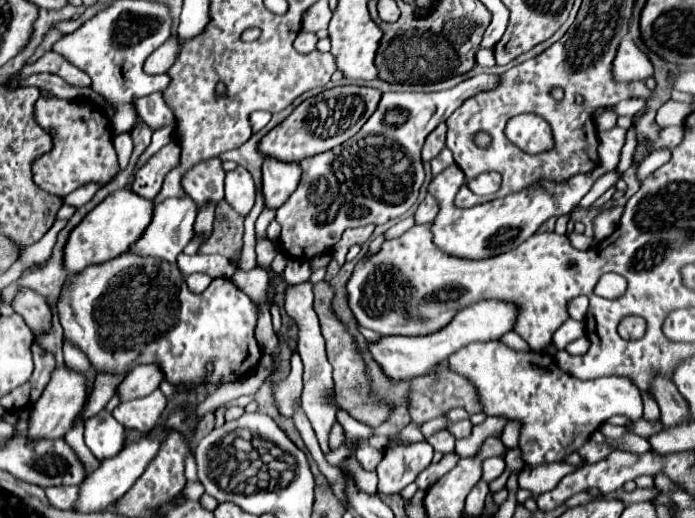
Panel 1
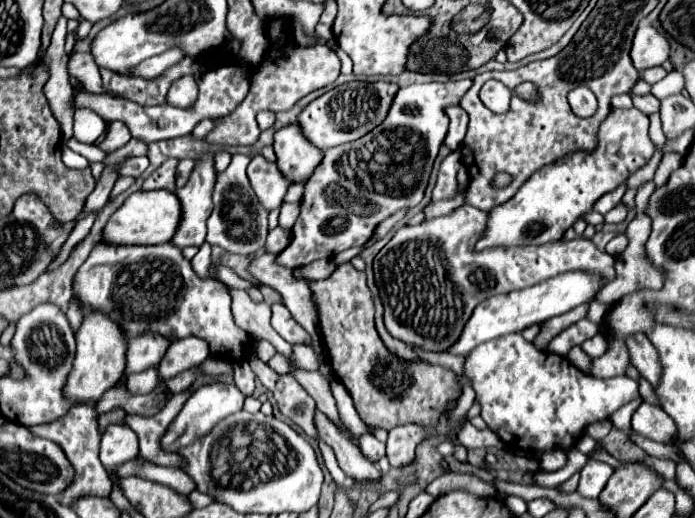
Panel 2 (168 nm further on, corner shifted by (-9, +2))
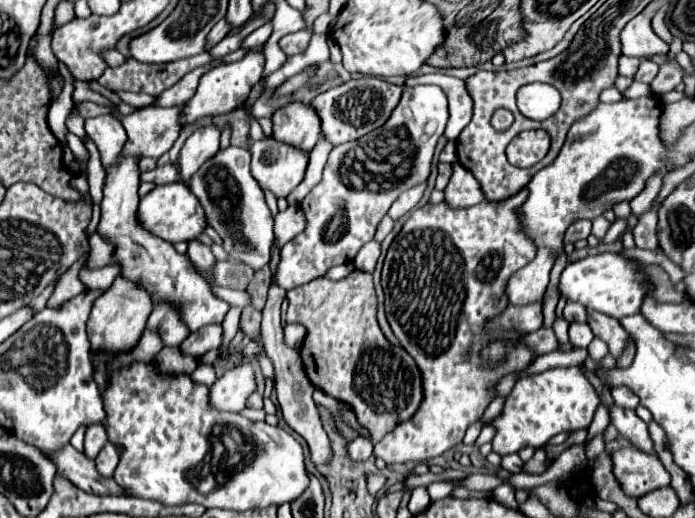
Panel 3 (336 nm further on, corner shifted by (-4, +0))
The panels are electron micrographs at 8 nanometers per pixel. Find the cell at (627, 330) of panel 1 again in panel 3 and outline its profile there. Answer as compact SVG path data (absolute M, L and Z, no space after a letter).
M589 311L589 327L593 329L593 333L597 337L601 337L609 345L609 351L615 359L619 359L623 355L623 351L629 343L629 335L619 325L617 319L603 315L603 313L597 313L597 311Z

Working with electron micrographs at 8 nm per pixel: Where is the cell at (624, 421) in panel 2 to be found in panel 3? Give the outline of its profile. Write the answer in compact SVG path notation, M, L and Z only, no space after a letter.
M617 387L611 393L615 403L623 408L635 409L639 405L639 397L635 397L635 393L631 393L631 389L627 387Z

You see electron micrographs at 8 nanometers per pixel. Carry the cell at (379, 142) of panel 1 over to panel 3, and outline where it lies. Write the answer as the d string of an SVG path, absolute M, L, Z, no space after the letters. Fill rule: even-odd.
M437 85L407 87L383 127L357 141L333 147L323 169L323 179L301 201L307 225L299 237L281 249L279 269L273 273L273 281L287 291L323 277L333 265L349 263L359 249L373 239L391 203L403 191L427 181L433 151L445 131L447 117L447 97L443 89ZM359 147L365 153L363 161L359 161Z

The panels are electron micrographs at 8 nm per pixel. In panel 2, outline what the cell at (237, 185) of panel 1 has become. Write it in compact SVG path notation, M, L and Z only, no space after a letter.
M260 153L252 157L248 165L248 177L252 183L252 189L256 191L258 199L268 207L268 211L282 205L284 195L290 187L290 181L280 173L278 165L272 161L266 161Z

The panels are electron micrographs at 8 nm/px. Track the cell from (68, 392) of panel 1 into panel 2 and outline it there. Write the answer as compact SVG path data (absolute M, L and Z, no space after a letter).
M88 311L84 315L84 321L76 333L78 351L76 351L76 363L72 369L72 375L68 377L68 383L64 387L64 395L68 395L72 401L88 401L88 399L100 399L104 391L114 387L126 369L126 351L128 351L128 339L126 333L120 329L116 321L112 321L102 311Z

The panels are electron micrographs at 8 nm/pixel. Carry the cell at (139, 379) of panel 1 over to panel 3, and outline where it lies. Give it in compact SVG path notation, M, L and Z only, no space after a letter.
M207 325L195 333L189 333L189 337L179 345L183 355L201 357L203 353L217 349L221 345L221 325Z

